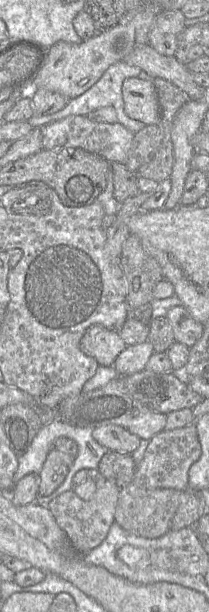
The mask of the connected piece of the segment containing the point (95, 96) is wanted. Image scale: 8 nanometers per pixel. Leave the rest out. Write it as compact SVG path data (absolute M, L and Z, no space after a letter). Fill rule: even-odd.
M124 61L118 62L116 64L111 65L102 75L102 77L86 92L84 92L83 94L76 98L69 99L68 103L64 106L64 108L48 115L33 115L28 120L28 122L33 128L42 128L43 126L51 122L63 119L70 115L88 115L89 113L99 108L111 106L115 109L117 113L118 123L122 124L125 128L130 130L132 133L136 134L146 125L143 122L131 119L130 117L127 116L127 114L124 111L124 100L122 95L122 85L124 80L132 77L138 77L141 80L145 81L152 80L151 76L148 75L145 71L141 70L139 67L129 65Z

